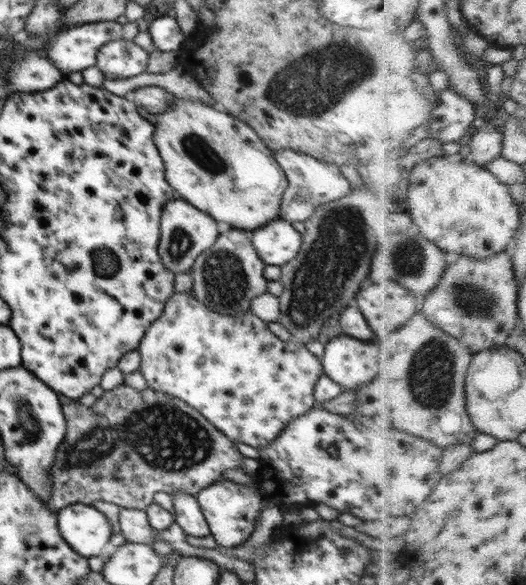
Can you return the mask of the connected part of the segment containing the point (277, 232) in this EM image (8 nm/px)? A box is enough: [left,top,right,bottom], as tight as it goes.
[251,218,302,266]

